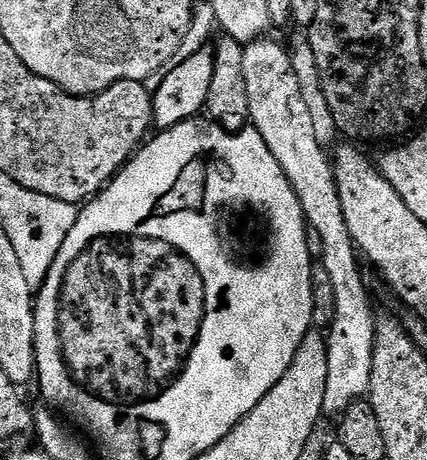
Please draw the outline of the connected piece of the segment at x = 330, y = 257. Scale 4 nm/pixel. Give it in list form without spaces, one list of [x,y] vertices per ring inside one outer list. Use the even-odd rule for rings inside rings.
[[[261,38],[244,45],[242,74],[246,74],[246,98],[250,98],[248,118],[251,127],[262,134],[262,142],[270,146],[270,154],[278,158],[278,166],[282,166],[282,174],[286,174],[294,194],[298,194],[307,227],[318,230],[322,238],[325,250],[322,262],[330,274],[330,282],[334,282],[335,306],[334,318],[326,334],[328,354],[323,413],[327,417],[330,415],[336,418],[367,395],[373,369],[377,319],[360,274],[362,260],[342,214],[336,175],[332,173],[332,160],[314,138],[313,121],[302,98],[294,67],[291,66],[289,49],[283,43],[275,44],[268,39]]]

